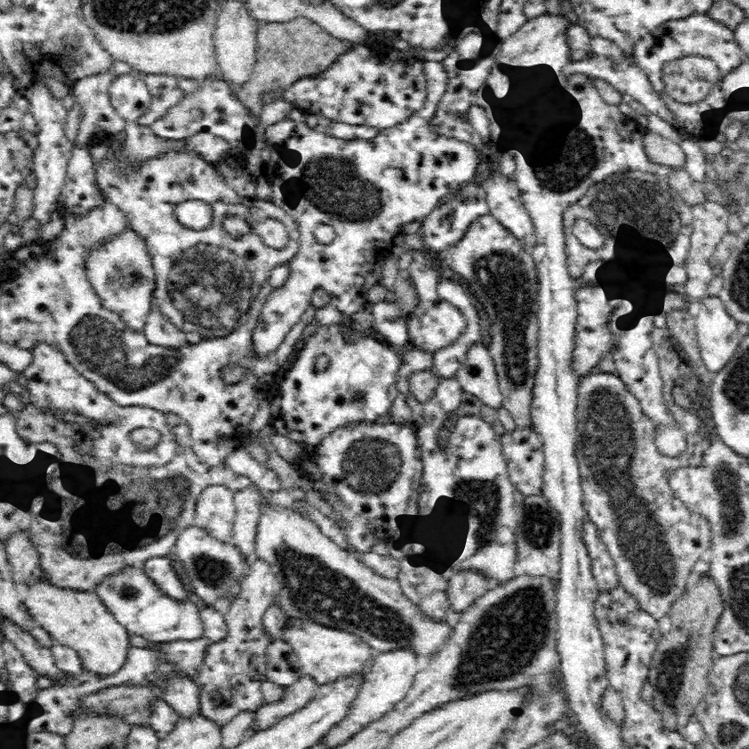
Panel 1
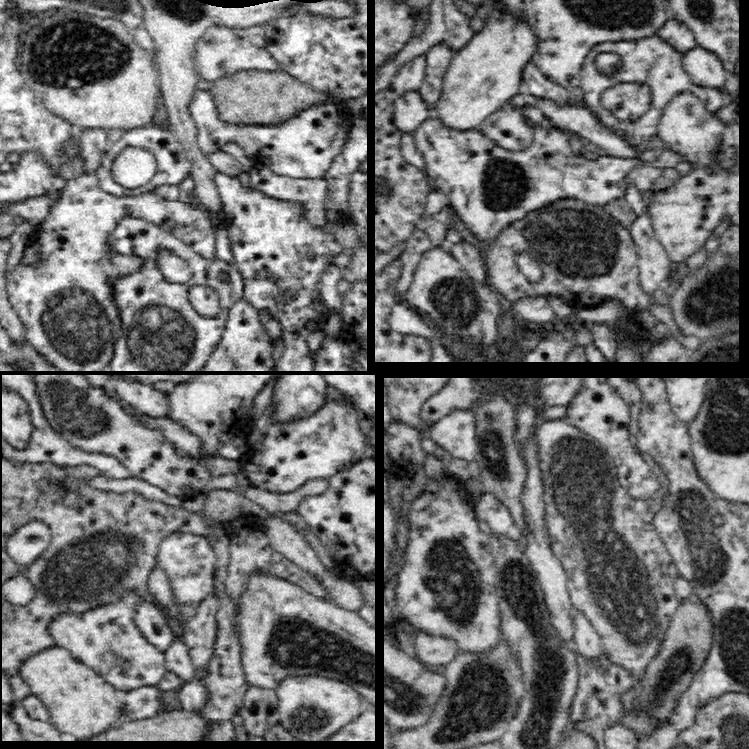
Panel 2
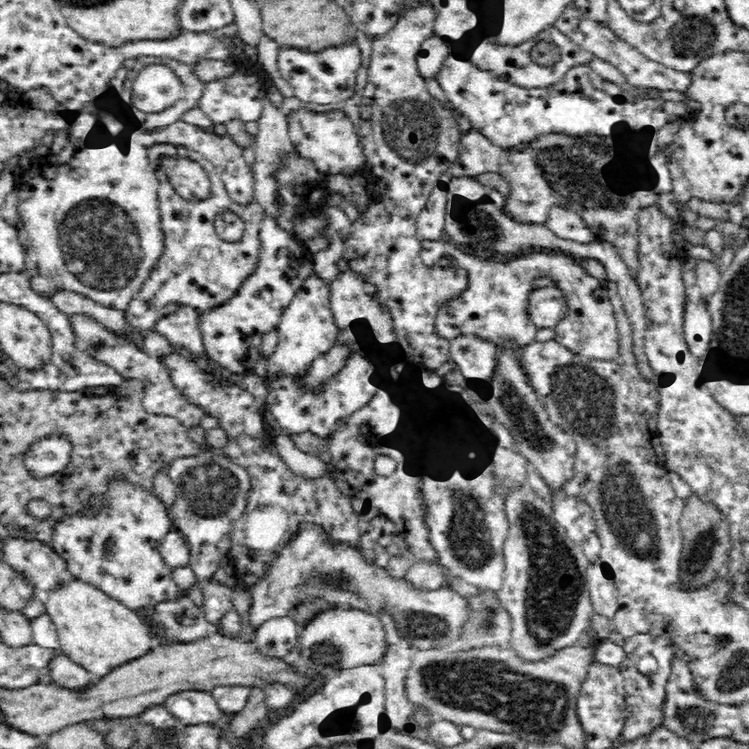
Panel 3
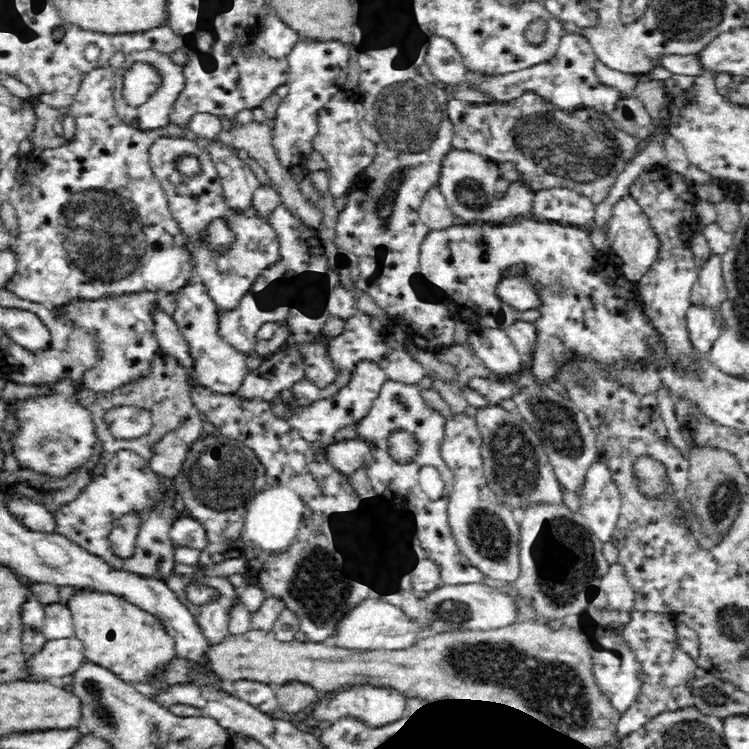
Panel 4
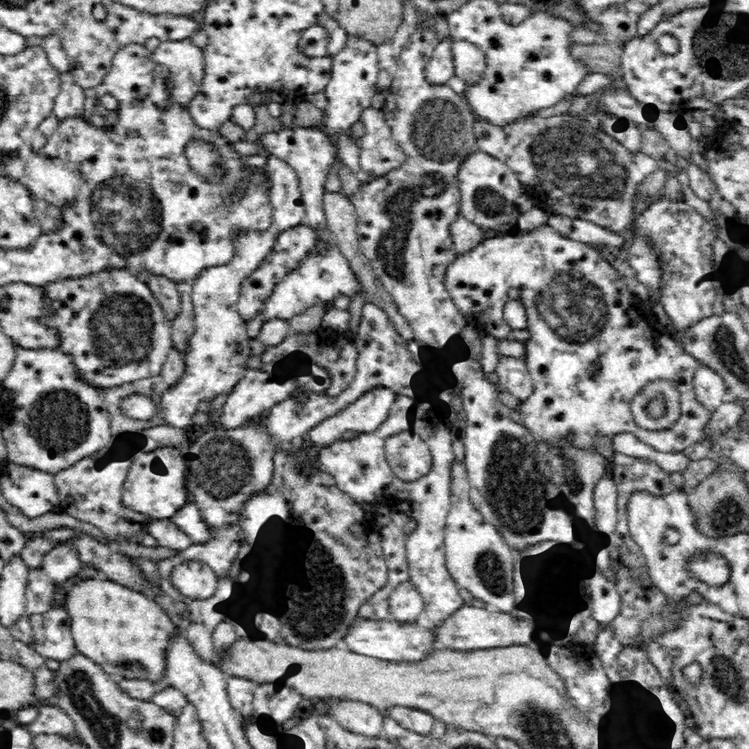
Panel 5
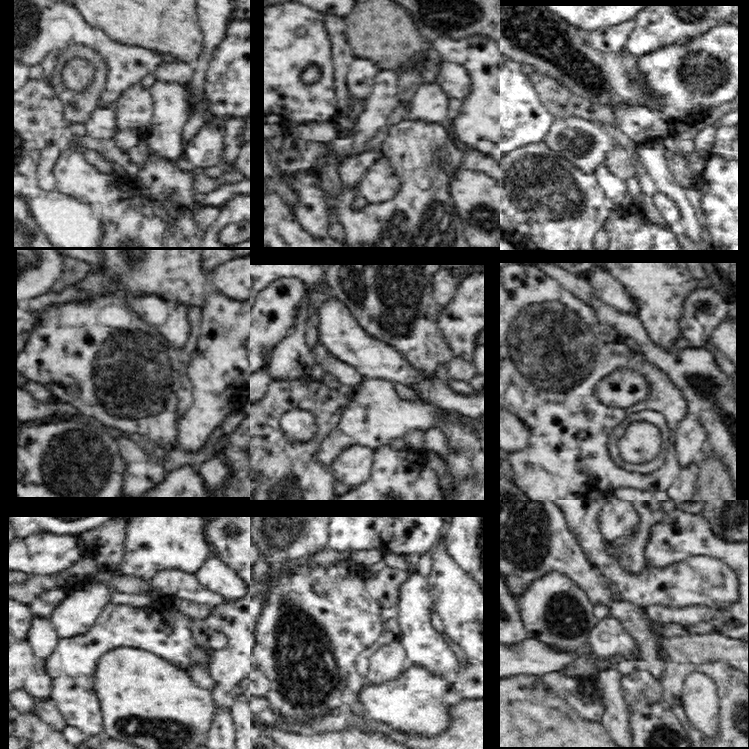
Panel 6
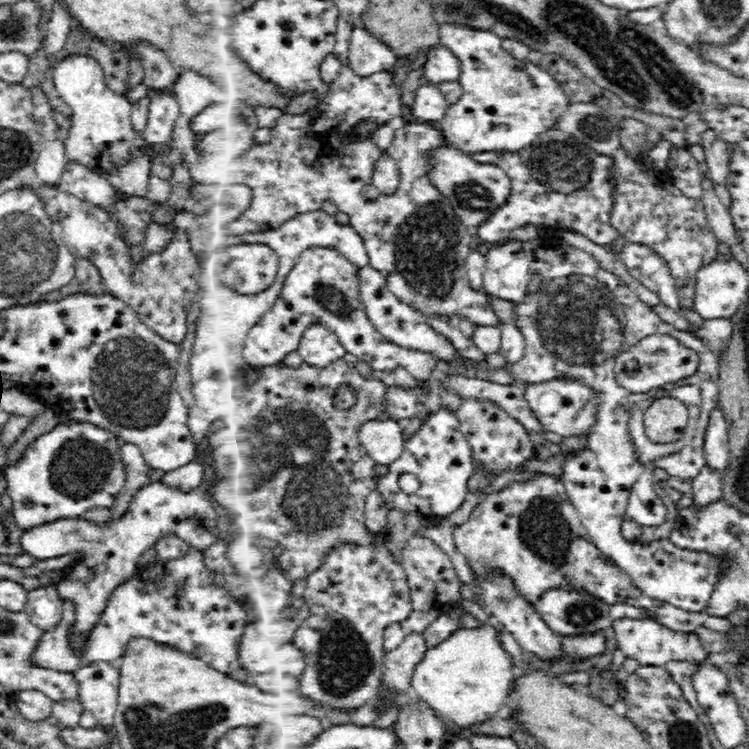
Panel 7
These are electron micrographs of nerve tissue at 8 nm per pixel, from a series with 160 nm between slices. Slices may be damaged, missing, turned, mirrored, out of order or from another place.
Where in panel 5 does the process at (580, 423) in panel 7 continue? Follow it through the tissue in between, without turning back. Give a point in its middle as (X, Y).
(512, 374)

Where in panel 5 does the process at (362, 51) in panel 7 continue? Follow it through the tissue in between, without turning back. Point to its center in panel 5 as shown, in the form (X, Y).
(355, 71)

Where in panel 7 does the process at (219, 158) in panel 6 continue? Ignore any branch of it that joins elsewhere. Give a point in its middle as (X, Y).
(283, 39)

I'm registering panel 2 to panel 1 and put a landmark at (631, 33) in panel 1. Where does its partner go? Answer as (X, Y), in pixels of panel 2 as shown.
(571, 62)

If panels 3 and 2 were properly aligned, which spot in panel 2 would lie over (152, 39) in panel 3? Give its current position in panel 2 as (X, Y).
(123, 116)

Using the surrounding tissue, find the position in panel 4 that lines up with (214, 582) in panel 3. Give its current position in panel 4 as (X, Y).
(228, 572)

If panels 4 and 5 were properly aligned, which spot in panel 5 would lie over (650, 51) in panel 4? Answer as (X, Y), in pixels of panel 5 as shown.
(689, 86)

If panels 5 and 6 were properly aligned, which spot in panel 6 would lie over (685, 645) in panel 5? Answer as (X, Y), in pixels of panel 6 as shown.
(692, 665)

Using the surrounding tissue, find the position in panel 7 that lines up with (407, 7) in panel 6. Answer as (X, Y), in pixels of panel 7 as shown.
(411, 0)

